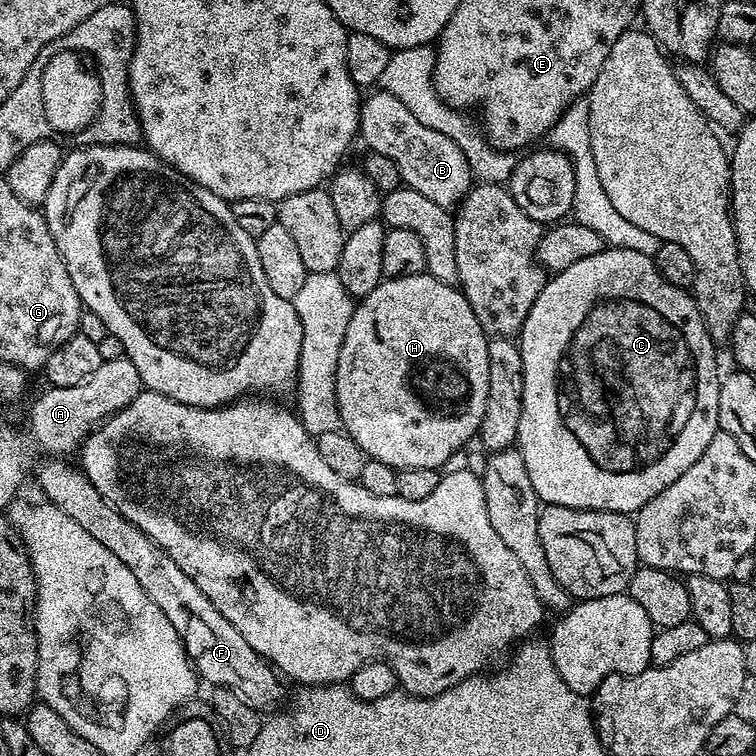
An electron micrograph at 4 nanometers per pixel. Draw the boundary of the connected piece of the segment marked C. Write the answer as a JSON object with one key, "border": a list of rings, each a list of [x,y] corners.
{"border":[[[606,246],[598,254],[590,254],[590,258],[582,258],[574,262],[574,266],[566,266],[566,270],[555,273],[545,283],[534,306],[530,306],[530,314],[522,326],[518,343],[524,367],[518,451],[526,462],[530,486],[534,486],[536,497],[544,504],[635,514],[642,506],[646,506],[646,502],[650,502],[650,498],[662,494],[670,482],[682,478],[682,474],[686,474],[686,470],[690,470],[690,466],[702,458],[702,450],[710,446],[710,438],[714,438],[719,429],[718,394],[722,376],[721,373],[716,373],[717,345],[700,317],[696,301],[685,289],[666,282],[666,278],[662,278],[656,268],[655,259],[646,254],[638,254],[638,250]]]}

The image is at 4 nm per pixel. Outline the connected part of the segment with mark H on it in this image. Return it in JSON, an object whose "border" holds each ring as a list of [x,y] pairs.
{"border":[[[427,274],[381,280],[378,286],[374,286],[374,290],[370,290],[370,294],[363,296],[353,307],[350,326],[346,326],[346,338],[342,338],[342,350],[338,354],[336,371],[336,397],[343,431],[347,432],[350,438],[354,438],[354,442],[358,442],[367,459],[386,462],[386,466],[397,470],[418,467],[443,469],[443,464],[460,447],[463,449],[471,436],[473,439],[480,431],[488,389],[488,342],[489,337],[482,330],[478,318],[474,318],[474,310],[470,310],[470,302],[459,287],[438,282]]]}

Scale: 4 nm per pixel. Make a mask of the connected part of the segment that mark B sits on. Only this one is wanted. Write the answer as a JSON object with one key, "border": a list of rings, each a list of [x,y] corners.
{"border":[[[376,90],[368,95],[363,97],[360,106],[359,139],[364,139],[371,151],[390,158],[390,162],[398,166],[398,174],[407,187],[418,190],[418,194],[430,198],[430,202],[438,202],[443,208],[452,210],[459,206],[474,186],[466,154],[462,154],[446,134],[422,126],[422,122],[394,98],[394,94]]]}

